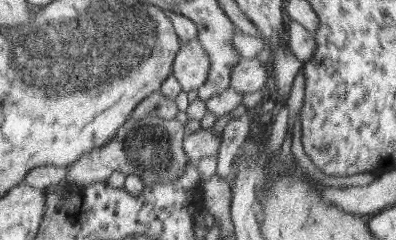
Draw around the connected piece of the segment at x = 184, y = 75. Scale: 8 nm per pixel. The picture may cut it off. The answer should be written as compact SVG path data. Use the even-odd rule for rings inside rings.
M193 38L181 44L181 51L175 57L171 72L181 84L181 89L189 92L201 88L206 83L210 67L210 56L203 49L202 42Z

